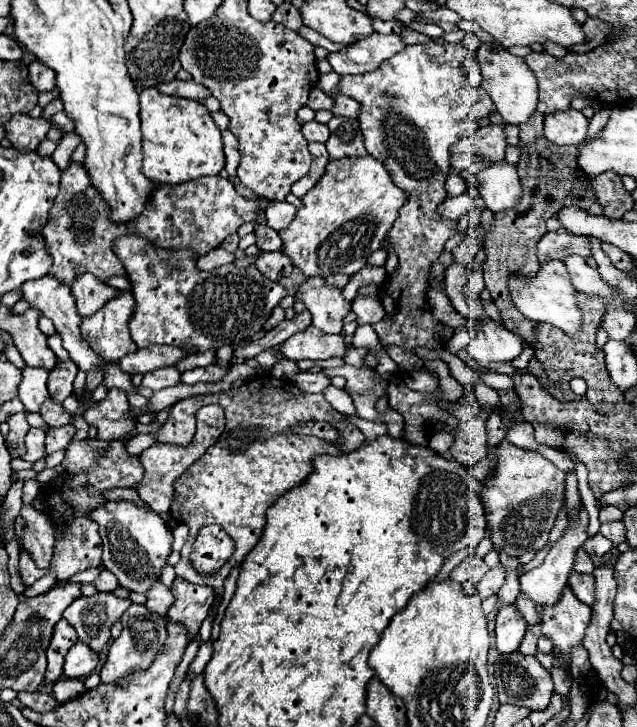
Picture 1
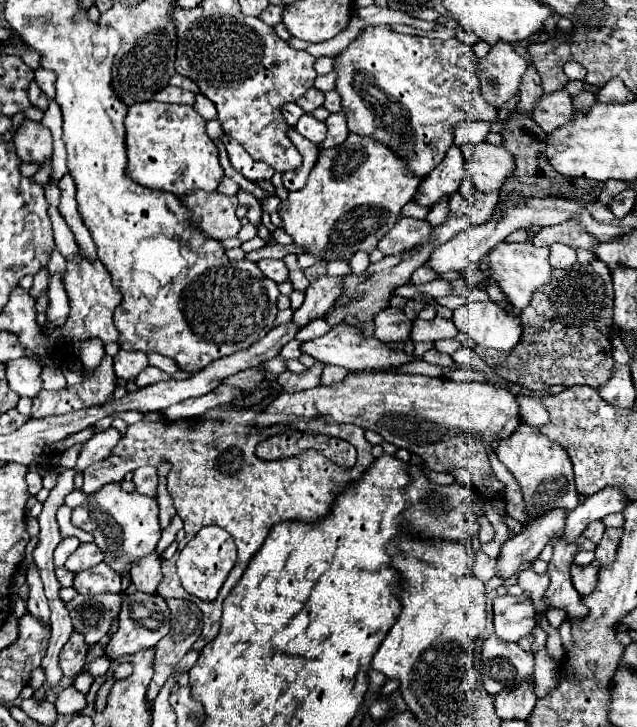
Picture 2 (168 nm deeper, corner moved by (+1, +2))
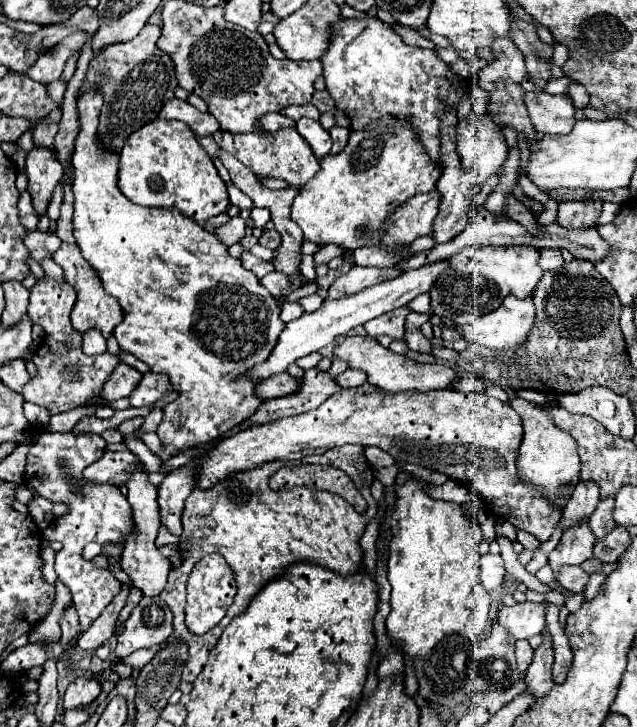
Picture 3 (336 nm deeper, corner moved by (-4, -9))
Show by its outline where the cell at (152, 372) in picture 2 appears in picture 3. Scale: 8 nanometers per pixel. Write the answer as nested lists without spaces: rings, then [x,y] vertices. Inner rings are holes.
[[[146,373],[140,381],[140,385],[132,391],[130,395],[130,405],[132,407],[142,407],[142,405],[152,405],[154,401],[166,397],[172,393],[172,385],[168,375],[158,375],[158,373]]]

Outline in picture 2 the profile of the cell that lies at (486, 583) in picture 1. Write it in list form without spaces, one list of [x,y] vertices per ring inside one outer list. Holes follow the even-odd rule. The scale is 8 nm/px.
[[[553,508],[541,514],[539,518],[531,520],[521,534],[509,538],[501,546],[501,556],[497,560],[497,574],[509,578],[511,574],[517,572],[517,568],[523,562],[533,562],[539,556],[539,552],[549,544],[551,538],[563,536],[567,514],[569,510]]]

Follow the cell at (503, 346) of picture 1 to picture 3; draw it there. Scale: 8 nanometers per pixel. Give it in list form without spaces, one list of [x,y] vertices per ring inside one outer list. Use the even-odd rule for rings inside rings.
[[[506,297],[502,305],[476,319],[474,323],[464,325],[462,335],[470,343],[478,343],[482,347],[488,347],[492,351],[506,351],[520,347],[524,339],[528,339],[528,333],[534,323],[534,303],[532,299],[516,299]]]

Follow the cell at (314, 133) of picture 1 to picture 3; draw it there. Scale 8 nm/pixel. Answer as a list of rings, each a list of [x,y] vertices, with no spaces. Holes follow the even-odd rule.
[[[302,117],[298,123],[296,123],[296,129],[298,133],[308,141],[308,145],[312,147],[314,155],[318,159],[326,157],[330,153],[330,147],[332,147],[332,139],[330,139],[330,133],[314,119],[306,119]]]

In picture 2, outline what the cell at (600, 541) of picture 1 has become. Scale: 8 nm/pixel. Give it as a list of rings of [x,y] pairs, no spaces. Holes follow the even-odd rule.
[[[595,520],[595,522],[591,522],[591,524],[585,528],[583,536],[585,536],[585,538],[589,538],[591,542],[595,542],[595,544],[597,544],[597,542],[601,540],[603,532],[605,532],[605,524],[603,524],[601,520]]]

